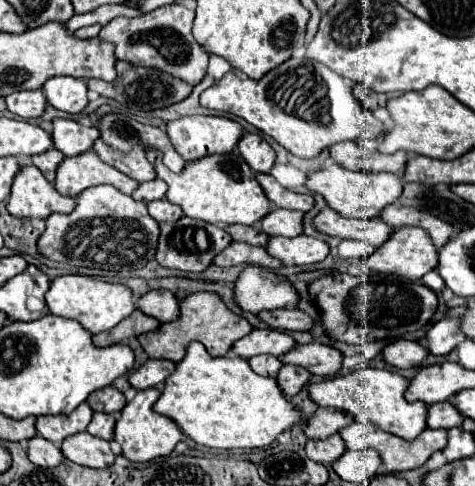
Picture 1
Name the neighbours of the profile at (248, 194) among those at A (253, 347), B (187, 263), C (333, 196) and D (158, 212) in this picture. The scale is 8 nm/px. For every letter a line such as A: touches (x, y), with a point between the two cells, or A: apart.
A: apart
B: touches (203, 221)
C: apart
D: touches (175, 204)

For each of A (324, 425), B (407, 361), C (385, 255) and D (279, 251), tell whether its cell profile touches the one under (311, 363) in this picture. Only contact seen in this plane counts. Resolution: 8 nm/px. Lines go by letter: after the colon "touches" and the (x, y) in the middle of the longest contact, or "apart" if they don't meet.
A: apart
B: apart
C: apart
D: apart

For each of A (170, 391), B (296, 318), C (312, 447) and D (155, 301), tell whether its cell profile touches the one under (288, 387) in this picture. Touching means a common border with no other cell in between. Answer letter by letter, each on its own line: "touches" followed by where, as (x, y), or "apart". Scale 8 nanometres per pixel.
A: touches (281, 389)
B: apart
C: apart
D: apart

